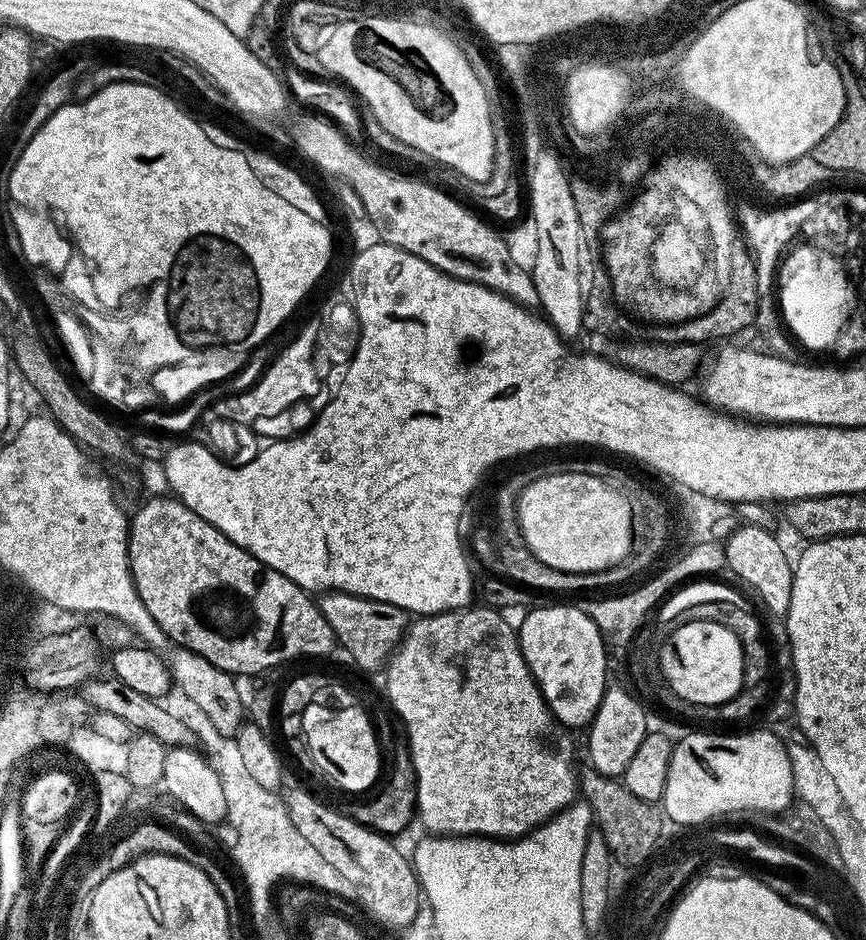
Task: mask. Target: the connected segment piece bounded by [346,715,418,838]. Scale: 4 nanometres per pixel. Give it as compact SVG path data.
M377 715L374 720L382 757L380 779L364 792L349 795L346 812L362 826L380 832L383 836L396 838L396 835L406 831L408 823L411 820L415 821L418 816L416 810L416 771L412 761L412 751L408 749L408 737L403 727L398 726L397 721L391 715L388 716L379 717Z

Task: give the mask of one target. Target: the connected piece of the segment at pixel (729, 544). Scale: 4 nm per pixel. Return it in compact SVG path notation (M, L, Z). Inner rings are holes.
M745 523L730 534L724 544L724 552L727 571L732 571L738 579L745 580L774 615L780 618L787 617L794 564L790 556L788 560L783 546L776 541L775 534L759 528L756 524Z

